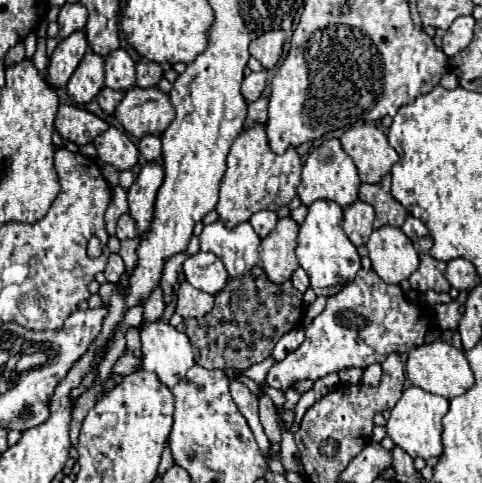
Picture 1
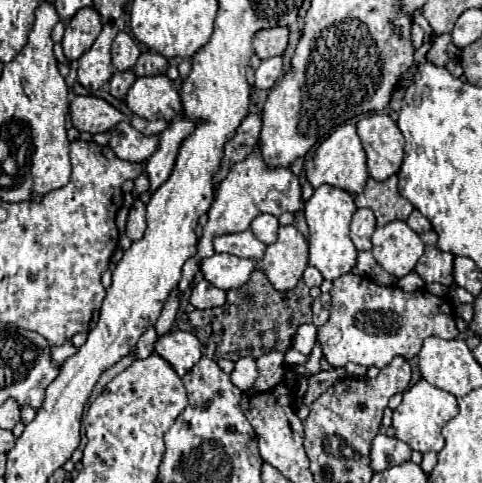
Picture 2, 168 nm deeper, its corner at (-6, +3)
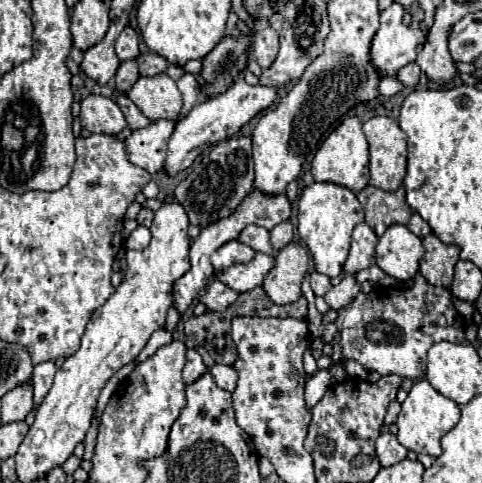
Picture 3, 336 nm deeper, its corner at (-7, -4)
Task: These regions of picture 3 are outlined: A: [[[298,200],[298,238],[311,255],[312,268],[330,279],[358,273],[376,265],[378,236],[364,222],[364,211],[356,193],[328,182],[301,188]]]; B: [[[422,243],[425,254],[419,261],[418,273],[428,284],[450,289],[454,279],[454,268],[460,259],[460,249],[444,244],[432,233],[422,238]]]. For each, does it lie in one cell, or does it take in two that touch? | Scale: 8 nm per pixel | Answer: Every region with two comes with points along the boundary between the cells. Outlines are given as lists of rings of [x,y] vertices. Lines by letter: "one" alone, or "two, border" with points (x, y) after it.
A: two, border (363, 222), (360, 221), (350, 234), (348, 254), (342, 265), (342, 275)
B: one

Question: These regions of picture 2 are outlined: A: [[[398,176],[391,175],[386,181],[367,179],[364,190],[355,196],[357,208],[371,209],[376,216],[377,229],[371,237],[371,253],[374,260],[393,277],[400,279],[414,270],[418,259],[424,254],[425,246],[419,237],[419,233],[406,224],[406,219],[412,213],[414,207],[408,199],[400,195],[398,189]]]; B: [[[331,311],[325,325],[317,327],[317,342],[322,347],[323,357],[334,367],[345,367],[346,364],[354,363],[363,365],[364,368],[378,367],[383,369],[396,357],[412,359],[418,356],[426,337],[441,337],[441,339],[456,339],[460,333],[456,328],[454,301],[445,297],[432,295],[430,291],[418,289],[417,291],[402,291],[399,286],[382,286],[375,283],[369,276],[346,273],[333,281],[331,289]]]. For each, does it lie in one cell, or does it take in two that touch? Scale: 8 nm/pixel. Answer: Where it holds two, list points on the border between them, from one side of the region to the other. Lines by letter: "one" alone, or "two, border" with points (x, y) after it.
A: two, border (405, 221), (394, 219), (377, 227)
B: one

